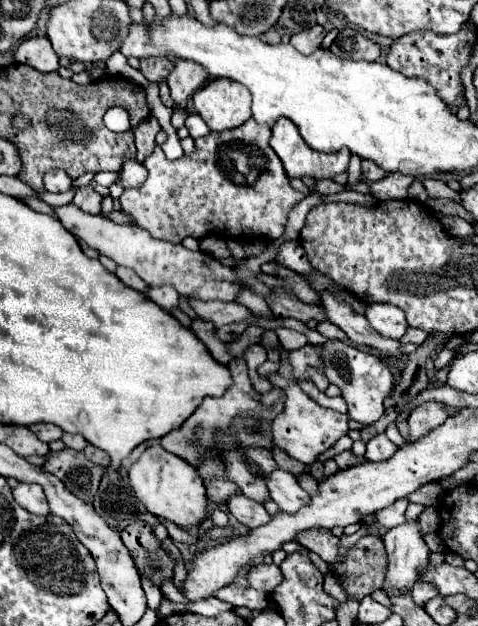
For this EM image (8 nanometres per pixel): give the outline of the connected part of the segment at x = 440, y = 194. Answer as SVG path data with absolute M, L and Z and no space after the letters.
M424 178L422 182L430 198L445 198L456 200L456 202L460 203L462 202L460 193L450 189L443 181L433 178Z

